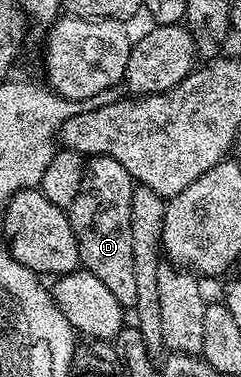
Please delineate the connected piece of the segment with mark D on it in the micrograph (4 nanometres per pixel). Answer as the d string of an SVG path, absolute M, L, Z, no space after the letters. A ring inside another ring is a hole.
M92 156L83 169L83 181L69 215L77 238L79 262L88 272L97 274L109 286L113 298L124 310L134 309L137 302L137 277L133 271L133 230L131 229L131 175L108 156Z

